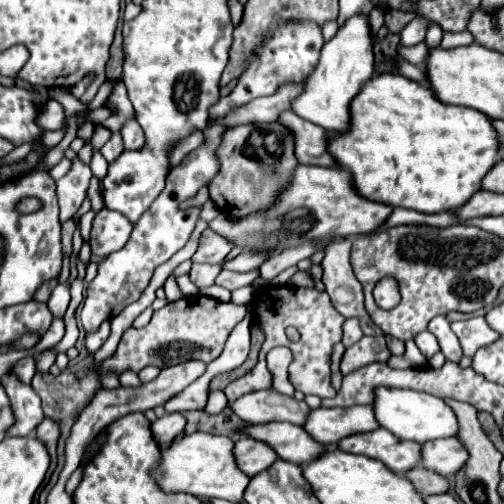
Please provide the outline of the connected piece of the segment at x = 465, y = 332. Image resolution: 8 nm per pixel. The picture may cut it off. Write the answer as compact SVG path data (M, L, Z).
M474 316L470 320L454 322L452 330L460 338L460 344L462 344L462 350L466 356L474 356L478 348L492 344L498 338L498 334L486 324L486 320L482 316Z

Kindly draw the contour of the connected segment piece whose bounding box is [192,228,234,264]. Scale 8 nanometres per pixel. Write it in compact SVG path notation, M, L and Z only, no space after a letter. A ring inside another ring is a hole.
M206 228L200 236L200 246L196 254L192 256L192 262L208 262L208 264L218 264L226 258L226 254L234 248L234 244L228 244L224 236L216 236L210 228Z

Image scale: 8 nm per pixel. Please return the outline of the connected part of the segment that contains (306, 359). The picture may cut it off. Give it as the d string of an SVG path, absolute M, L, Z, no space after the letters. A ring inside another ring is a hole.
M268 286L260 292L262 300L256 304L256 316L266 332L266 342L260 350L258 364L250 370L250 374L234 380L224 388L228 400L238 400L248 392L266 390L272 386L272 375L266 368L266 354L276 346L286 346L292 350L292 364L288 368L290 382L296 390L304 394L314 394L320 398L336 396L336 390L330 384L330 352L332 346L342 338L342 322L344 316L338 314L326 292L318 292L316 288L288 288L288 286ZM294 326L300 332L300 342L290 342L286 338L286 328Z

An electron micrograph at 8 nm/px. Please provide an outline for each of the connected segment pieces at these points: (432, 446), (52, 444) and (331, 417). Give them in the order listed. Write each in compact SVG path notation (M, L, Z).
M458 438L432 440L422 446L422 466L446 478L454 478L468 462L468 450Z
M44 418L42 424L36 428L36 438L42 440L48 448L48 454L50 452L56 452L56 442L58 442L58 436L60 436L60 430L58 430L58 424L52 422L50 418Z
M372 404L352 408L316 408L310 412L304 430L320 444L336 444L346 436L380 428Z

